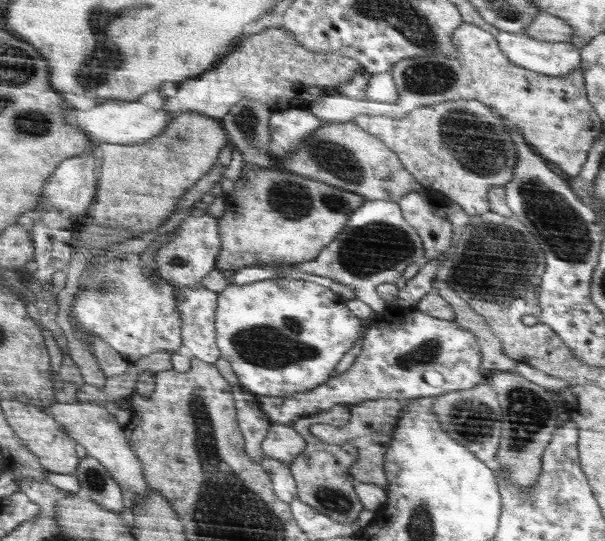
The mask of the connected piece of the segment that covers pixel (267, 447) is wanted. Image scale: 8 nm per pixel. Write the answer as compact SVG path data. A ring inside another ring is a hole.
M272 423L265 439L261 442L261 449L265 456L289 465L293 463L295 456L305 449L305 446L305 439L292 426L283 423Z

